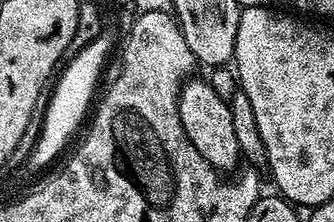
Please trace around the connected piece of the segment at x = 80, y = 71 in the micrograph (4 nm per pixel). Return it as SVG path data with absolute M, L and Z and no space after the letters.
M103 35L95 39L94 43L83 47L82 50L78 52L77 57L72 60L67 61L67 64L61 69L53 88L51 89L52 96L42 122L42 128L38 134L36 144L28 158L28 168L30 171L34 172L38 168L42 168L48 165L64 148L68 140L71 138L72 134L77 130L78 126L81 124L82 120L87 119L88 106L96 92L96 86L100 78L102 70L105 69L105 62L107 61L107 52L104 54L106 48L103 45L106 42Z

